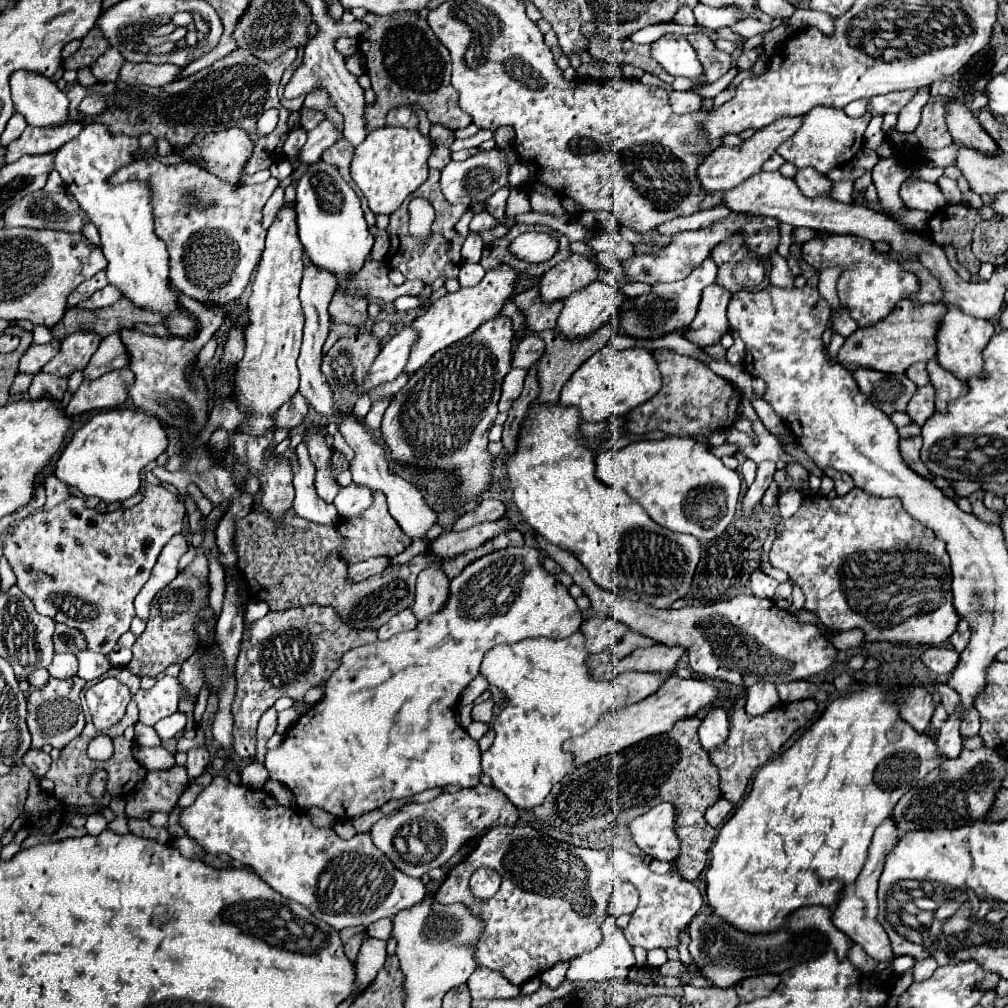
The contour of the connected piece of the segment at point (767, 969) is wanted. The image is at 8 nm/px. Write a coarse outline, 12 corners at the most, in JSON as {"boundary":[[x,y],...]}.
{"boundary":[[826,906],[746,934],[704,908],[688,924],[710,986],[782,974],[852,940]]}

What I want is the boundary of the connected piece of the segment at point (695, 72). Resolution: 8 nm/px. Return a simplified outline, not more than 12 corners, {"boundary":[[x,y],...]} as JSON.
{"boundary":[[666,34],[650,56],[672,76],[702,74],[684,36]]}

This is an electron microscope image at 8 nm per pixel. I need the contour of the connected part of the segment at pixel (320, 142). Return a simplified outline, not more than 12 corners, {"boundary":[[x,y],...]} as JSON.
{"boundary":[[328,118],[322,120],[300,152],[304,164],[320,160],[322,152],[342,138]]}

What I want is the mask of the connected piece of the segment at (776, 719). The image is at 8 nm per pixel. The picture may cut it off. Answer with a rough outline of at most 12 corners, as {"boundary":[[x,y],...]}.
{"boundary":[[732,698],[730,734],[708,752],[722,798],[742,800],[750,776],[794,732],[816,702],[782,702],[762,716]]}

